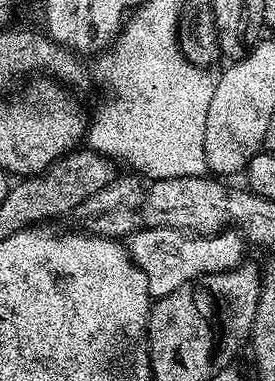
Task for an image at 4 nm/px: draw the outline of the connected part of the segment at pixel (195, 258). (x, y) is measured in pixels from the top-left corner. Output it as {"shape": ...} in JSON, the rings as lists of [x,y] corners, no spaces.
{"shape":[[[142,226],[128,236],[129,255],[143,269],[147,277],[149,294],[154,300],[159,300],[167,293],[179,289],[192,279],[203,277],[207,273],[230,271],[241,266],[247,240],[240,230],[226,229],[216,233],[190,233],[176,231],[174,227]]]}

